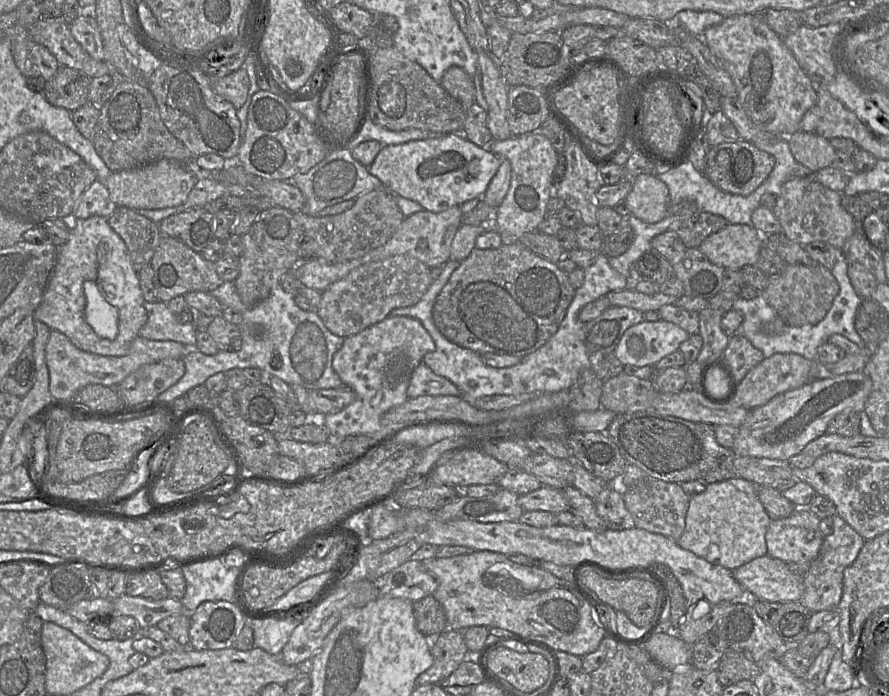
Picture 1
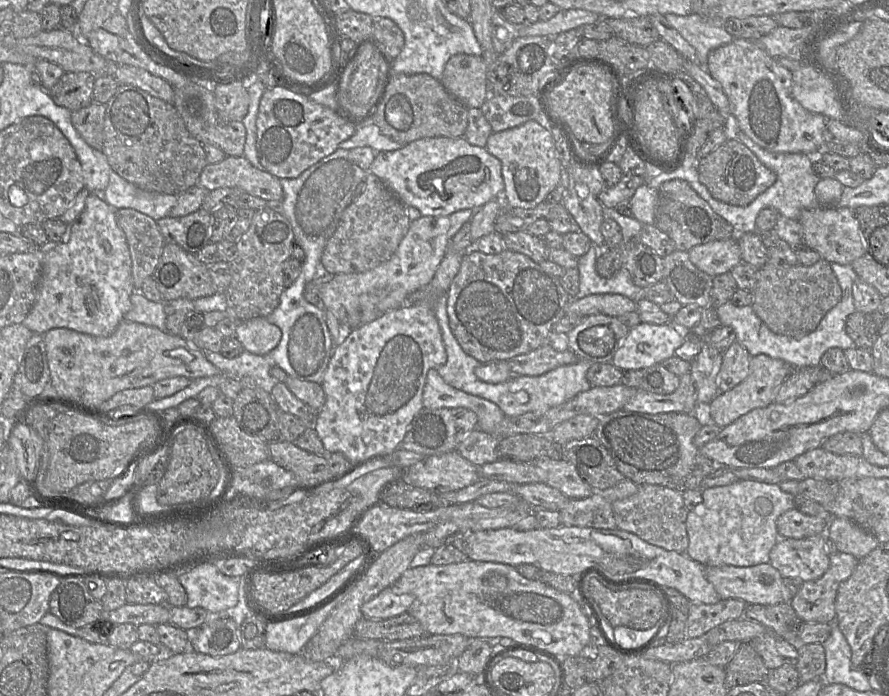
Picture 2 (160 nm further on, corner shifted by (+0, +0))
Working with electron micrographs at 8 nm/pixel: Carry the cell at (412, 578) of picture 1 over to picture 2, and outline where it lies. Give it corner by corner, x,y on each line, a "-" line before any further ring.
391,587
382,590
378,595
361,606
364,619
388,619
407,612
414,601
411,594
396,594

